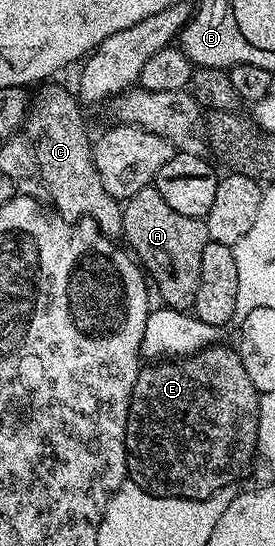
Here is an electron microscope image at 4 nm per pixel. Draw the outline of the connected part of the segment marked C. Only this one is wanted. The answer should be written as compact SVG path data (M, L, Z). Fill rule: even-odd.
M57 81L46 82L38 89L24 121L23 134L33 146L44 190L48 195L50 193L54 210L66 221L94 220L107 236L120 236L123 229L122 204L105 191L92 159L93 143L85 127L79 99L72 90L70 92Z

